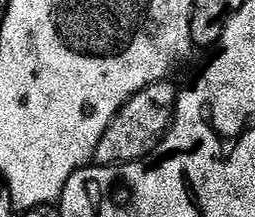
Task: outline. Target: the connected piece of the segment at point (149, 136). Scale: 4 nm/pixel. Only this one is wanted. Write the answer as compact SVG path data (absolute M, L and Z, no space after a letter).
M165 79L140 90L114 115L108 130L104 130L104 138L100 138L100 146L96 146L95 165L114 167L117 164L131 164L143 160L154 150L170 129L174 108L178 104L179 89L173 88L170 83L169 79Z

